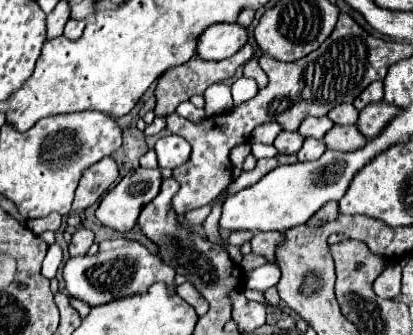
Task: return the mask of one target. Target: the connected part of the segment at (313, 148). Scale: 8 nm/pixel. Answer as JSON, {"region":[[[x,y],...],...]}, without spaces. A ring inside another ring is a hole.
{"region":[[[306,138],[302,150],[298,152],[298,160],[300,160],[300,162],[306,162],[306,160],[318,160],[324,152],[326,152],[324,140],[318,140],[318,138]]]}

